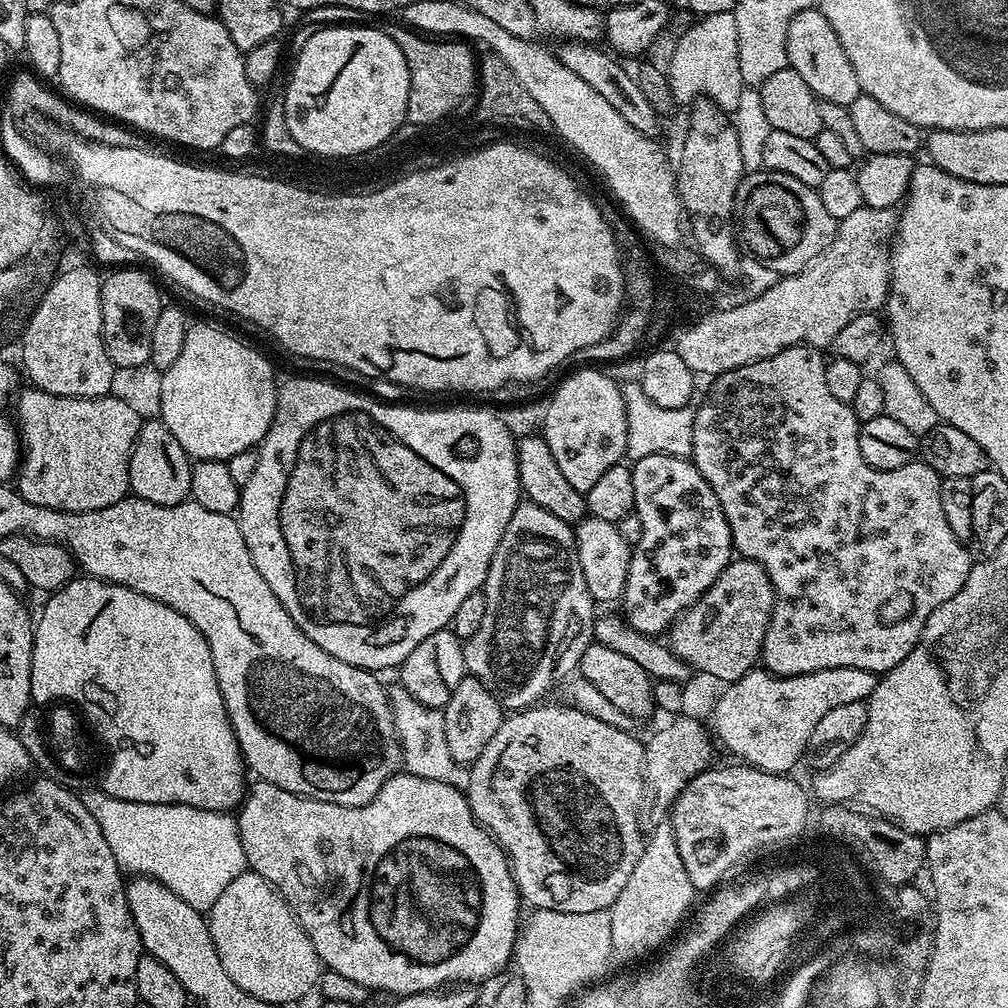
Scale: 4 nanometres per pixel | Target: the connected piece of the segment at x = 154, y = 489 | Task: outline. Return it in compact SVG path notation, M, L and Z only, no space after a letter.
M158 418L145 419L140 425L140 433L134 442L134 450L130 454L131 495L142 498L146 502L154 502L158 506L174 506L183 504L190 496L190 474L193 459L170 430Z

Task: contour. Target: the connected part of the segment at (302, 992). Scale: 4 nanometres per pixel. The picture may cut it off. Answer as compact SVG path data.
M246 870L234 878L206 919L222 970L246 994L280 1006L310 995L319 985L322 965L310 938L279 892L257 872Z

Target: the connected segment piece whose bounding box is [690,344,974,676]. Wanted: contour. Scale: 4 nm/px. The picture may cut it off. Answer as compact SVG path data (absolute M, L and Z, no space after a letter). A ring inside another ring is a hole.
M795 344L765 360L723 372L711 381L712 389L704 405L695 409L696 433L690 459L702 478L710 482L710 490L714 490L722 506L722 514L726 514L733 549L743 559L762 565L776 591L776 605L760 651L763 667L773 676L810 674L814 670L830 670L834 666L854 666L858 670L870 670L877 674L889 672L898 666L898 662L902 662L902 658L906 658L906 654L910 654L910 650L914 650L930 614L934 614L942 602L954 598L954 594L962 590L962 582L966 582L974 563L969 545L954 538L954 530L950 530L946 522L940 493L942 477L931 465L927 462L913 462L898 466L898 470L878 470L870 466L866 458L862 458L862 450L858 450L861 421L857 420L851 404L838 402L838 398L830 394L824 355L821 349Z

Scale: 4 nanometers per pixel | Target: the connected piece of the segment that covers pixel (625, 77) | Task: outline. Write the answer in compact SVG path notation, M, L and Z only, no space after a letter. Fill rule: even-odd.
M563 41L556 50L559 60L567 70L574 73L578 78L594 87L594 90L605 98L614 110L622 114L622 118L634 126L644 136L655 137L658 130L659 115L652 108L652 105L645 99L635 77L618 62L609 51L598 49L597 45L585 41Z

